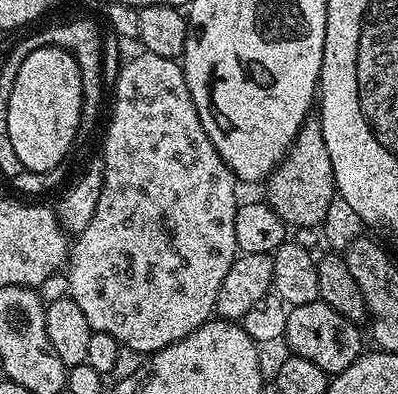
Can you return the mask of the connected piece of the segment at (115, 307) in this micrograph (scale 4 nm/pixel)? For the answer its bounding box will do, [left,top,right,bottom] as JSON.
[66,53,238,357]

